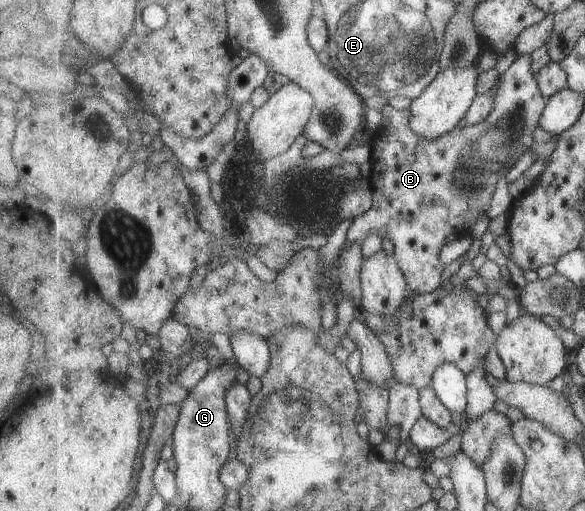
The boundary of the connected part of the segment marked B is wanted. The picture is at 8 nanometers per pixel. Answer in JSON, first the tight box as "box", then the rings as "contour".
{"box":[341,54,548,293],"contour":[[[520,54],[501,77],[495,95],[496,104],[487,120],[474,126],[450,130],[447,134],[428,140],[412,130],[412,110],[396,110],[387,105],[380,112],[384,118],[381,129],[372,136],[372,172],[369,182],[374,192],[372,209],[355,218],[341,252],[352,244],[363,244],[368,234],[378,234],[388,238],[395,246],[394,256],[407,279],[409,289],[416,293],[430,293],[442,283],[442,270],[445,265],[440,260],[440,252],[446,244],[467,237],[467,231],[486,215],[492,206],[492,196],[496,192],[498,180],[522,158],[524,152],[532,150],[536,143],[535,132],[545,111],[548,98],[541,91],[536,74],[532,68],[531,54]]]}

